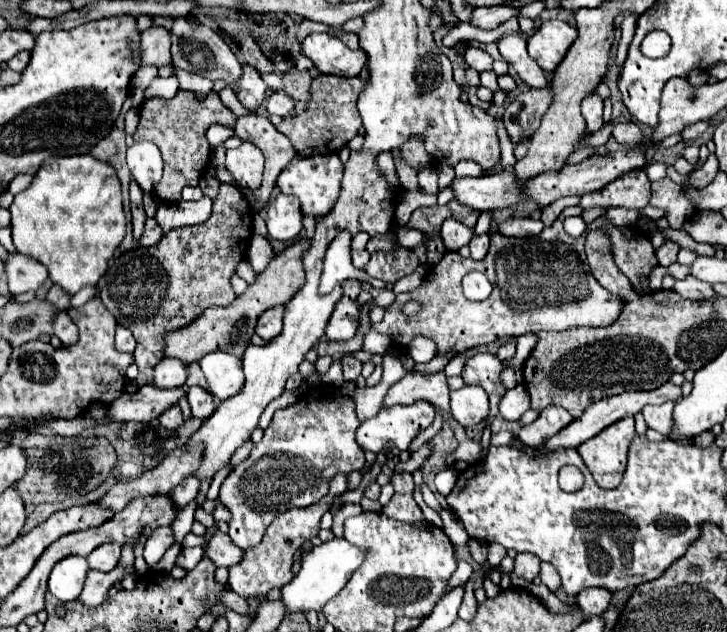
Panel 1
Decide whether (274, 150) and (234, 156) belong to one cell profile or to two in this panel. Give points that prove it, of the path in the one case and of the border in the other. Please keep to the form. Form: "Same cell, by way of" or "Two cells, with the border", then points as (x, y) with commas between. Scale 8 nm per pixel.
Two cells, with the border (238, 186), (250, 187), (251, 189), (260, 187), (264, 171), (264, 153), (261, 149), (254, 143), (242, 142)

